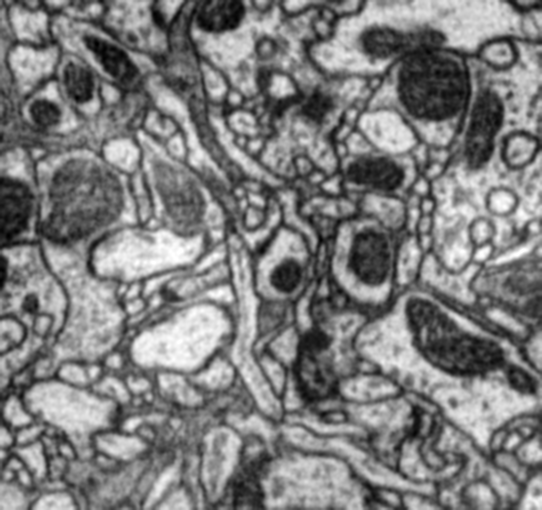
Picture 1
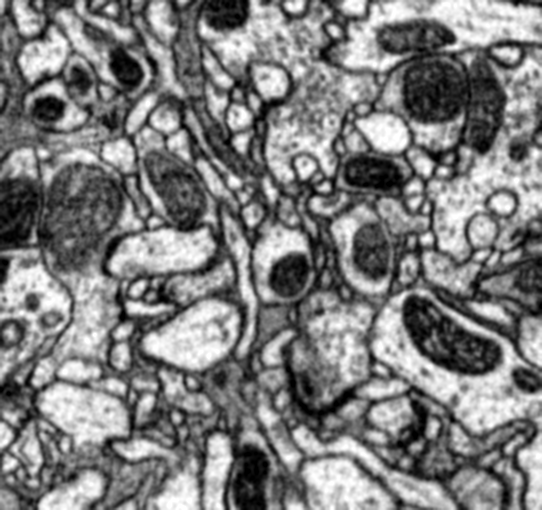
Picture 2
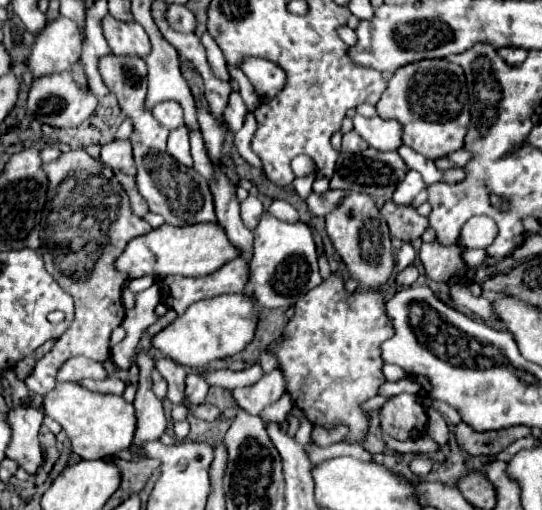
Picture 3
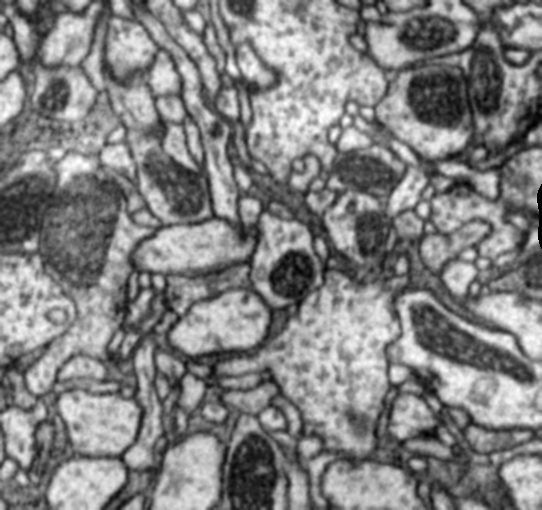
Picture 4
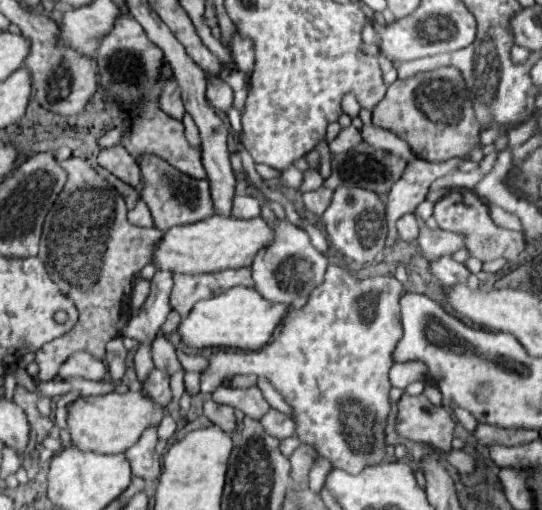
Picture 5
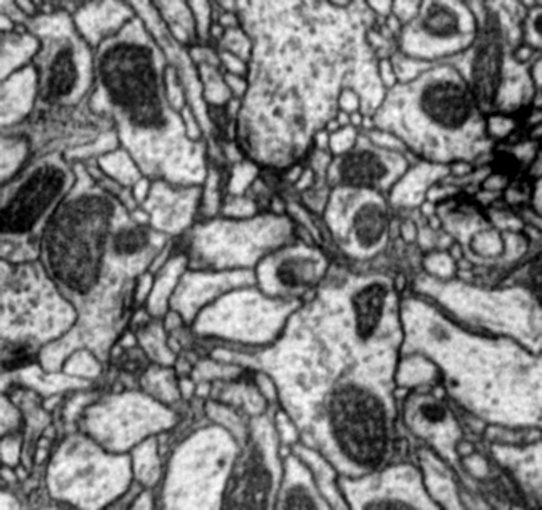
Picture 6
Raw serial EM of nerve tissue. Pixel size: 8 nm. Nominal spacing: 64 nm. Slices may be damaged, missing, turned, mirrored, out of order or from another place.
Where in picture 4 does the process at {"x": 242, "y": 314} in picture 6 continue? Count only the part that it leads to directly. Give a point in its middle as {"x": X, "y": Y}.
{"x": 236, "y": 321}

